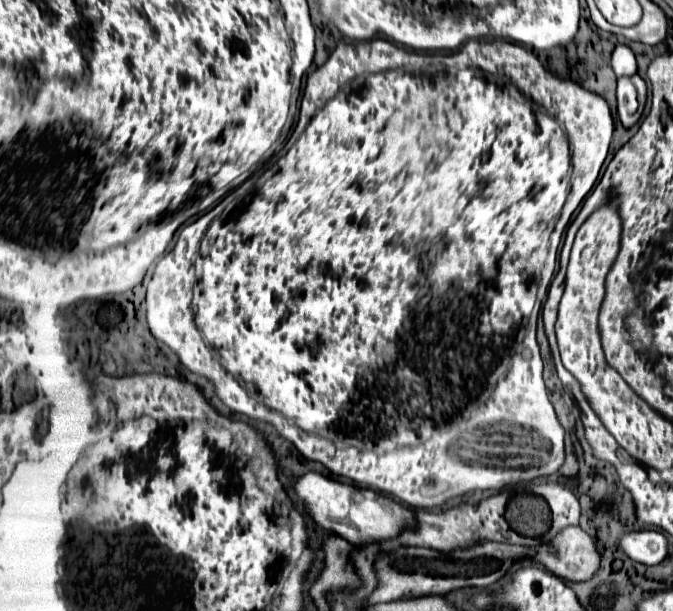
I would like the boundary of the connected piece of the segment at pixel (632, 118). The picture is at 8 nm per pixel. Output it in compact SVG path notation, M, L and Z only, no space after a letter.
M638 74L618 78L618 116L624 128L630 128L640 120L646 104L646 92L646 82Z

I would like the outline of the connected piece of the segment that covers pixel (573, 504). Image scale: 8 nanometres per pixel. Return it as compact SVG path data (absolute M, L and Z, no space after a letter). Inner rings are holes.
M536 480L528 484L528 490L532 494L544 494L544 500L550 504L550 510L552 510L552 528L542 538L542 542L550 542L560 530L578 524L580 504L578 504L578 498L568 488L546 480Z

